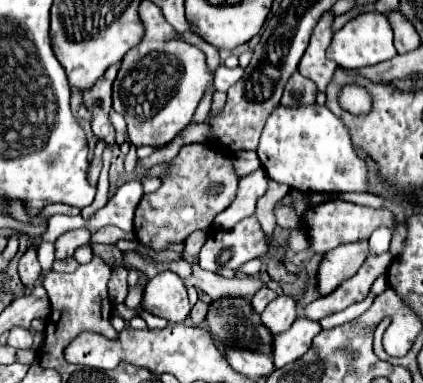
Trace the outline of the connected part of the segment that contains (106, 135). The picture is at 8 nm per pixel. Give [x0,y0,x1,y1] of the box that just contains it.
[82,65,120,144]

